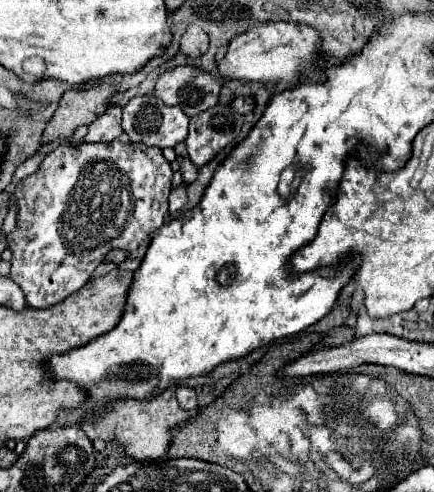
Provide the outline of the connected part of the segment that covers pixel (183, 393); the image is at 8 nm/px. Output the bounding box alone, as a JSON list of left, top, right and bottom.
[177,387,197,411]

